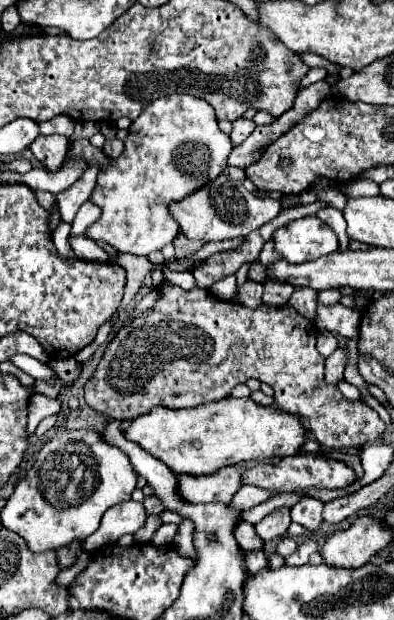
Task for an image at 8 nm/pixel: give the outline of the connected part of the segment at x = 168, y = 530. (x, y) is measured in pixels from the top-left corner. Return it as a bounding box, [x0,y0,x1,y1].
[151,525,179,545]

